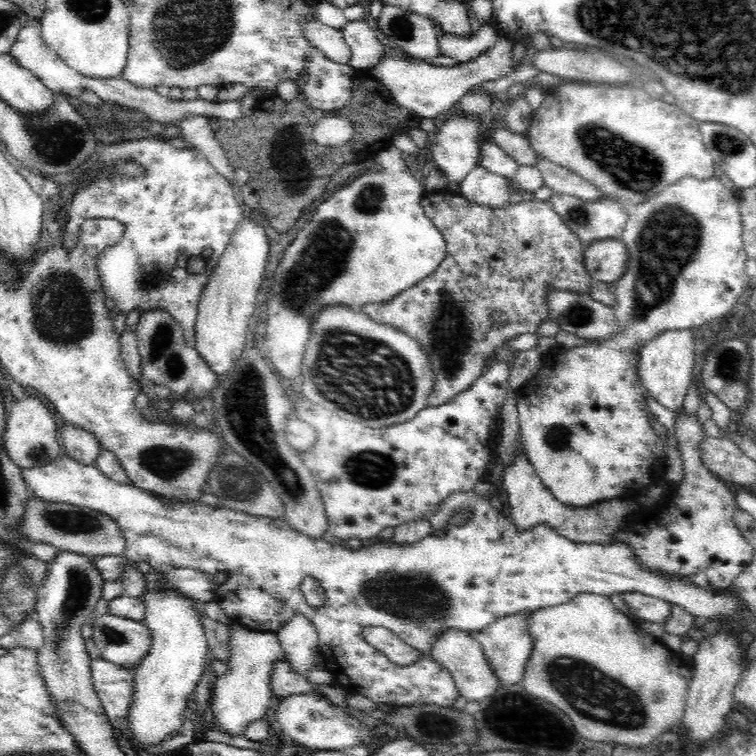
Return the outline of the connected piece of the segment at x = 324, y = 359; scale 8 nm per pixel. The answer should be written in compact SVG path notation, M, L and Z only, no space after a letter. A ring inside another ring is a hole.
M330 305L320 309L311 320L310 336L304 351L299 382L304 399L322 404L328 412L342 416L344 420L360 421L368 428L386 428L412 420L420 410L428 406L436 379L430 357L412 337L389 324L374 322L362 311L350 307Z

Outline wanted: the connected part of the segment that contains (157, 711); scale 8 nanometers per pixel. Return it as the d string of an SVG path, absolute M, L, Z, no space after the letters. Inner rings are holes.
M172 588L150 590L142 598L146 606L143 621L152 635L152 648L135 668L134 698L128 710L132 739L138 745L155 745L174 736L184 719L181 714L187 698L203 675L209 656L207 638L202 625L202 602L181 596Z

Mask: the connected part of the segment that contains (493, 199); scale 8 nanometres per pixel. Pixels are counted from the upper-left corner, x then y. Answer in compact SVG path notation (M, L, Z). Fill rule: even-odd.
M476 167L460 184L462 197L492 208L506 207L513 191L511 180L489 172L487 168Z

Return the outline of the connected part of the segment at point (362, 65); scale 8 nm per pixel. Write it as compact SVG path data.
M368 16L362 20L347 21L341 31L351 48L348 65L368 71L376 64L380 64L388 44L378 36L378 31L374 24L369 22Z

